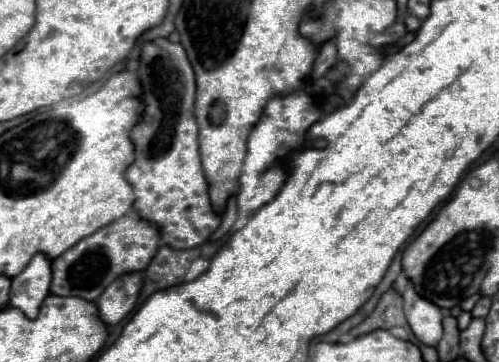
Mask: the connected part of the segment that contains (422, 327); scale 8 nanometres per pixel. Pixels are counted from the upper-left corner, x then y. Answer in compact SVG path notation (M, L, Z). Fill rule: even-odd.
M408 282L402 298L404 298L406 320L408 320L414 336L422 344L436 346L442 336L442 310L434 302L422 298L414 290L412 282Z

